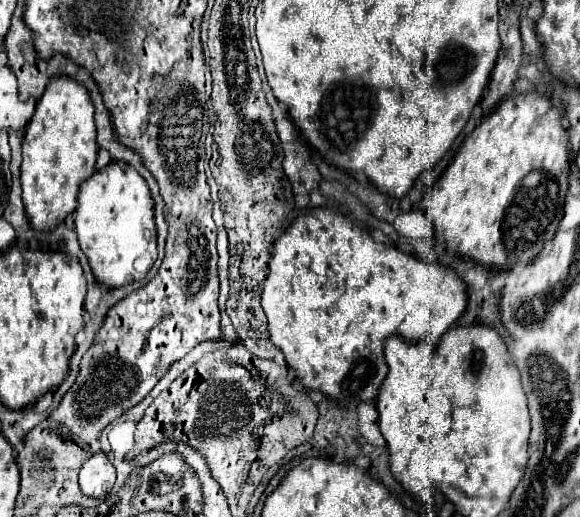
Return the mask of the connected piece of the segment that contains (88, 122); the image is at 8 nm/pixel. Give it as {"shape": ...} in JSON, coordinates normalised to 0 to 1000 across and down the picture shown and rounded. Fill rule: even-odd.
{"shape":[[[86,155],[38,267],[38,387],[59,445],[93,445],[131,406],[138,356],[166,333],[162,205],[145,166],[128,155]]]}

